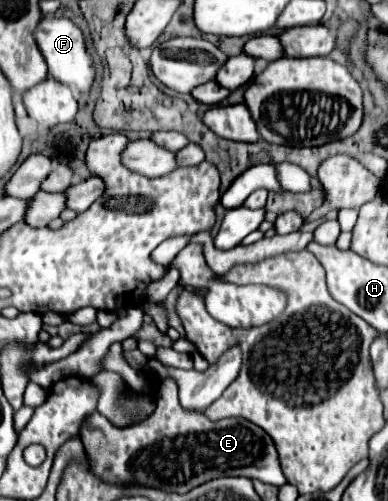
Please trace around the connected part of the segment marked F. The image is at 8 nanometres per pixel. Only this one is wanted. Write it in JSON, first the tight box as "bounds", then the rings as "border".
{"bounds":[36,17,96,95],"border":[[[44,17],[40,25],[36,27],[36,43],[48,63],[48,75],[56,81],[68,85],[76,95],[88,95],[92,91],[94,79],[96,79],[96,65],[92,55],[88,53],[84,33],[78,25],[74,25],[70,19],[62,17]]]}

